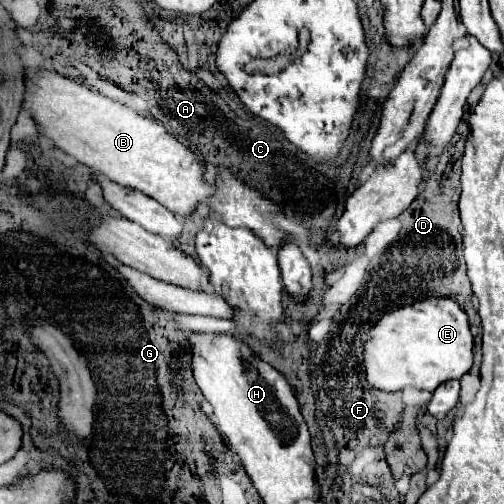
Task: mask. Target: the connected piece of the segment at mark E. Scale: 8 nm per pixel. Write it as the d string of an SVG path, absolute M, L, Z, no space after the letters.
M427 299L417 301L413 305L407 305L403 309L397 309L395 313L387 313L377 325L369 331L369 343L365 343L365 369L367 369L367 381L383 391L401 391L405 387L417 387L425 391L433 391L433 399L427 405L427 411L443 419L459 401L459 381L465 373L469 373L473 367L473 335L469 331L467 315L465 311L451 299Z

